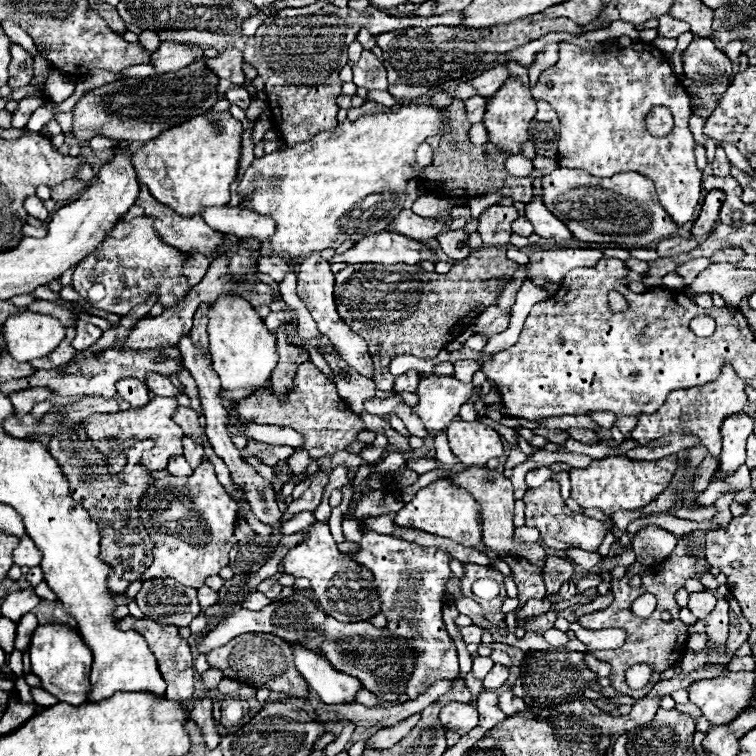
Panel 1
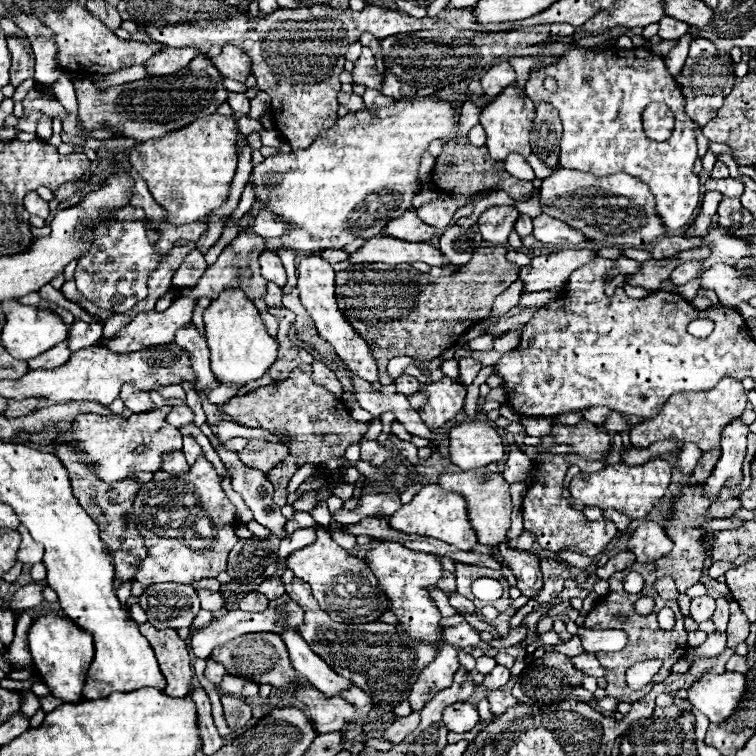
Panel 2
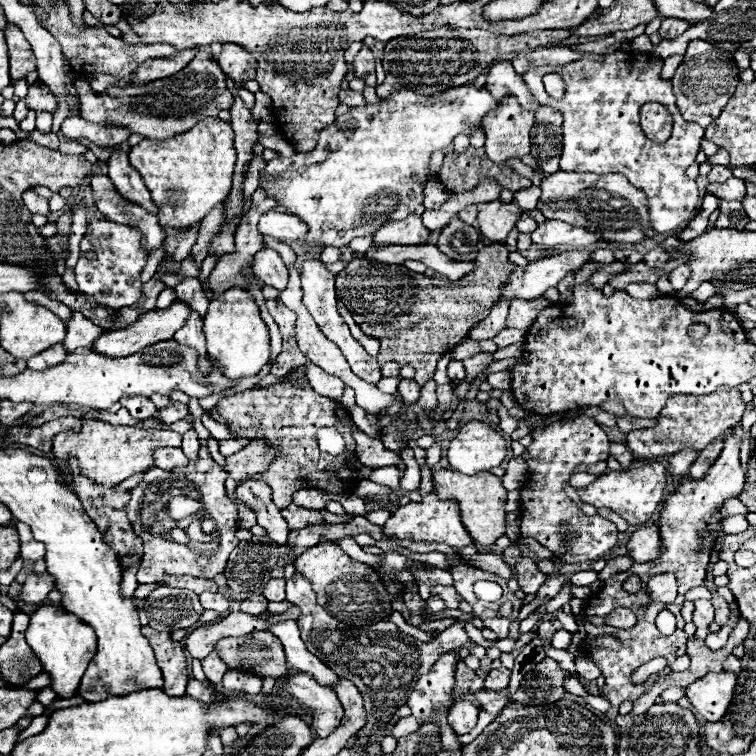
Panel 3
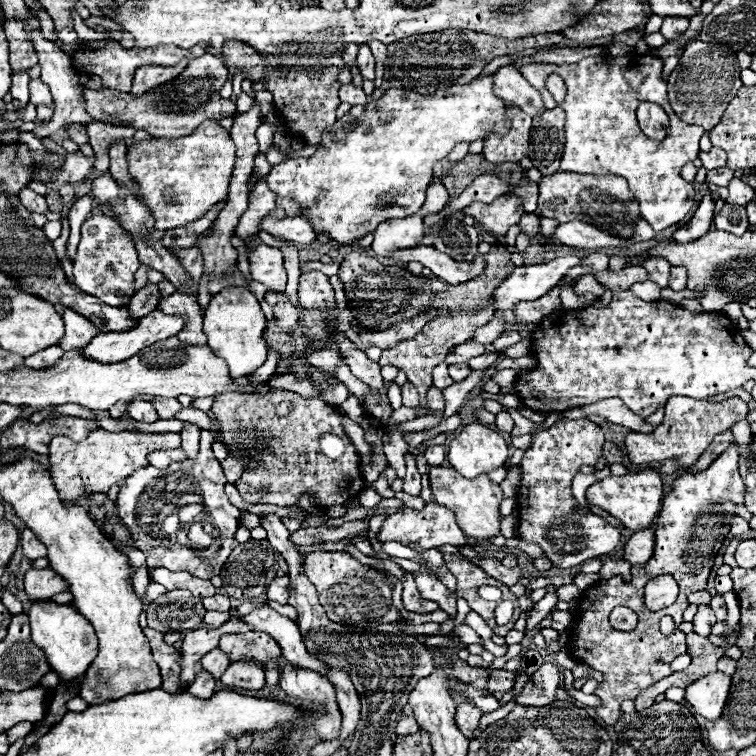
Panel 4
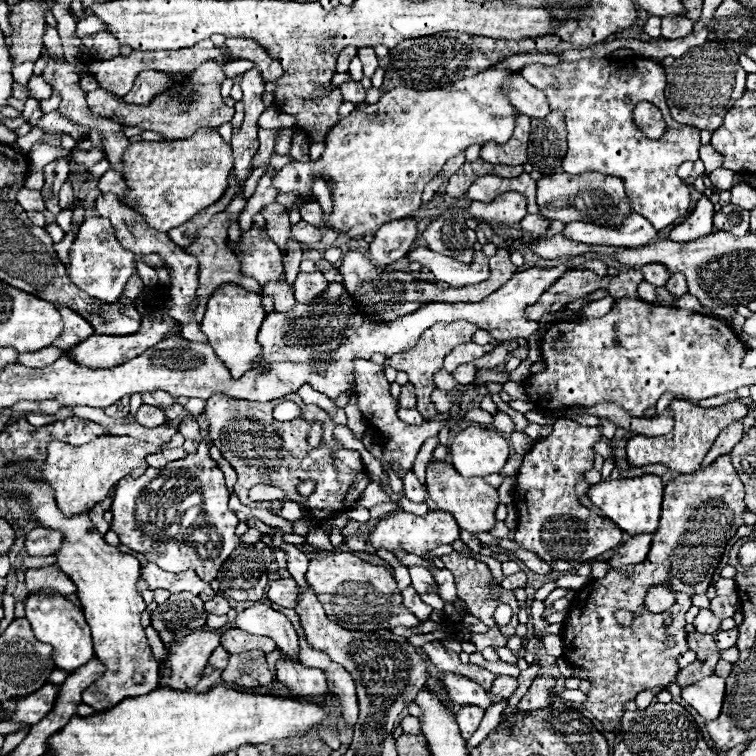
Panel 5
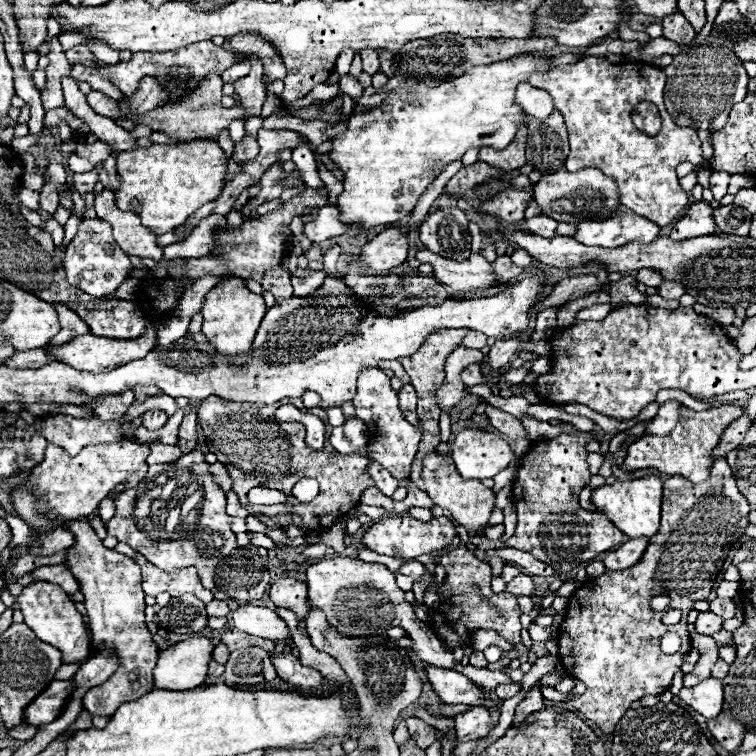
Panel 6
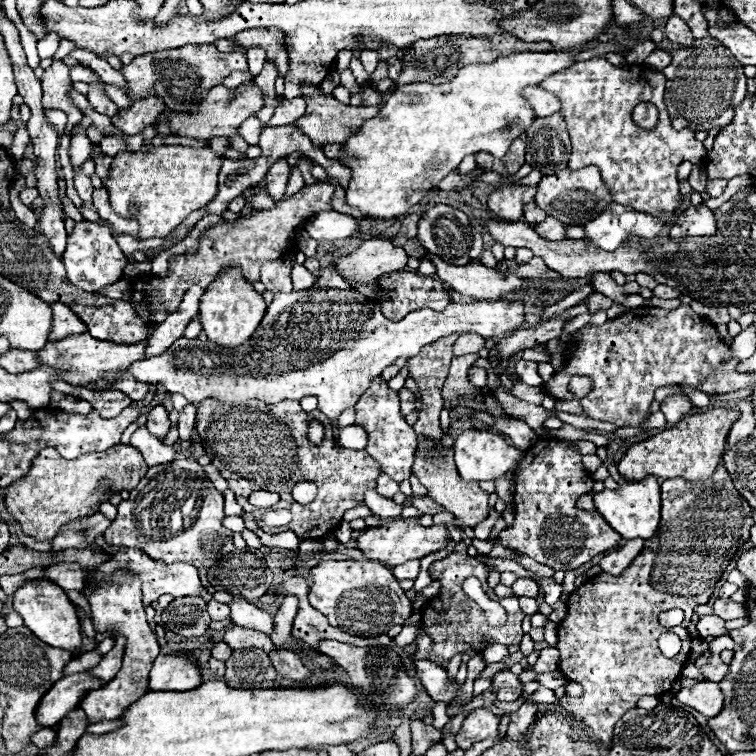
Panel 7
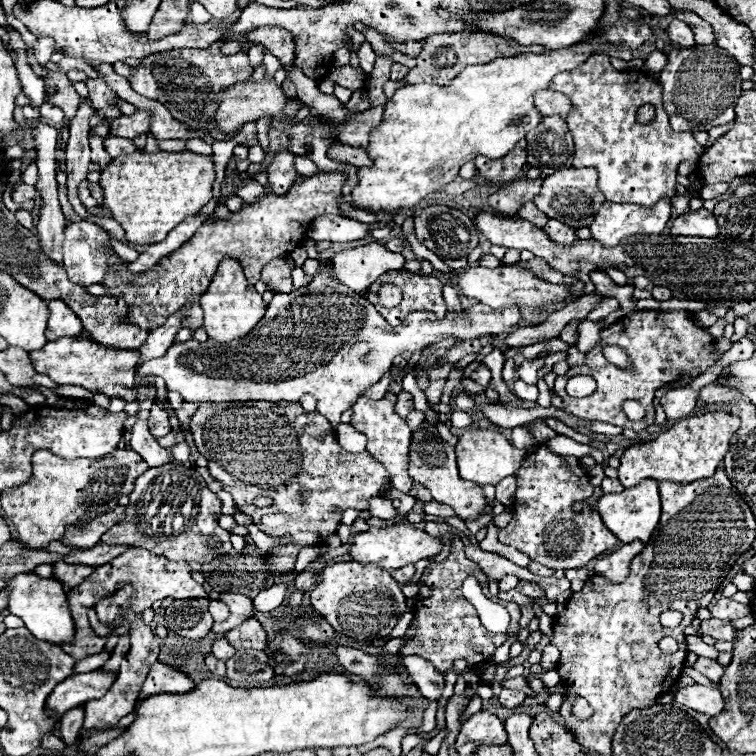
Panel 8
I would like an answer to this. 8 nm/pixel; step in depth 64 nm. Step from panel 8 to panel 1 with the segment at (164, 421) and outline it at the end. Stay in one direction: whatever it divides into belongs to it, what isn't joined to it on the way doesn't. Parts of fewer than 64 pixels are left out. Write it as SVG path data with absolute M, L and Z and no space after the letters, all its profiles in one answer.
M120 380L116 384L116 390L118 390L118 396L122 396L126 402L130 402L132 408L142 408L150 402L148 388L138 380Z

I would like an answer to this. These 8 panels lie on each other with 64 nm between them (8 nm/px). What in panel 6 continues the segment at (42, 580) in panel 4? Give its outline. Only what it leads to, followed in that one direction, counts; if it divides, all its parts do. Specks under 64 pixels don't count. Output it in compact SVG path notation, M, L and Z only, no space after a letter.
M56 564L56 566L40 566L34 570L34 580L44 580L44 582L52 582L58 584L64 592L74 594L80 590L78 580L74 578L72 570L66 564Z

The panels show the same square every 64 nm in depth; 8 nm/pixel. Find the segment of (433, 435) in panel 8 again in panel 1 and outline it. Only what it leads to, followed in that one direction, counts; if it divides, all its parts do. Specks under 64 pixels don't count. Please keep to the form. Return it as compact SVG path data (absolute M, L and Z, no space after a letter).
M470 468L464 470L460 474L450 476L450 482L468 490L474 500L480 504L480 520L482 520L482 542L486 544L488 550L496 552L496 554L514 554L514 556L522 556L526 560L530 560L536 566L544 566L546 554L544 548L536 542L536 544L518 544L514 542L514 524L512 524L512 510L514 510L514 490L508 478L504 478L500 472L496 470L488 470L488 468Z

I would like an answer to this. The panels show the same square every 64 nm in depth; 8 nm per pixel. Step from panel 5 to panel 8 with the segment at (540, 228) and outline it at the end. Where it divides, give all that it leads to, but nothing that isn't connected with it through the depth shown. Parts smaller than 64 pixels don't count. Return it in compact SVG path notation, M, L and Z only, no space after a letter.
M548 220L544 232L546 232L554 242L564 244L564 246L568 246L568 244L572 244L572 242L576 240L574 228L570 228L570 226L566 226L566 224L558 222L558 220Z

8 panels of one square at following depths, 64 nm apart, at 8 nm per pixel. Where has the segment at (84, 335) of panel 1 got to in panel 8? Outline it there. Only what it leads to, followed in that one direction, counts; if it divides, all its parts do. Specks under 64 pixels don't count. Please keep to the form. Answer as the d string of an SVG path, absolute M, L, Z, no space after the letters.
M50 300L48 312L50 318L46 328L46 338L50 342L64 336L78 336L82 332L82 322L78 320L78 316L74 316L74 312L70 312L70 308L66 308L62 300Z

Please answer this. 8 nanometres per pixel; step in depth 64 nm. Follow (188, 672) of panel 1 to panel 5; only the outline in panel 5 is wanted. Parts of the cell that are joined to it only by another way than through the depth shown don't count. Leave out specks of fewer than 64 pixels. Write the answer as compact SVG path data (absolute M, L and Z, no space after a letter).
M146 628L146 636L148 636L148 640L150 640L150 646L152 646L152 652L154 652L154 658L158 660L158 662L162 662L164 658L166 658L166 646L162 644L162 640L160 640L160 636L158 636L158 632L154 630L154 628Z

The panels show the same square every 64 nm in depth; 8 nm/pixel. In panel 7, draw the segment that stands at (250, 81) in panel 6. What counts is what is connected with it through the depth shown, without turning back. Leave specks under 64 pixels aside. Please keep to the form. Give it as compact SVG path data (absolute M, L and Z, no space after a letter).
M248 48L246 57L250 74L258 76L266 62L266 54L262 48Z

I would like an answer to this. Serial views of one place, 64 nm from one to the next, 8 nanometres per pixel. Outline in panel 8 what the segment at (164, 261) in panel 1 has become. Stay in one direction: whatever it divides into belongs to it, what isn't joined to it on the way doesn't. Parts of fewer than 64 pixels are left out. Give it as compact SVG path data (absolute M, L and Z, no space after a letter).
M70 222L64 226L64 268L68 272L70 282L74 284L100 284L104 280L108 256L104 254L104 242L108 242L108 234L92 224L92 222Z

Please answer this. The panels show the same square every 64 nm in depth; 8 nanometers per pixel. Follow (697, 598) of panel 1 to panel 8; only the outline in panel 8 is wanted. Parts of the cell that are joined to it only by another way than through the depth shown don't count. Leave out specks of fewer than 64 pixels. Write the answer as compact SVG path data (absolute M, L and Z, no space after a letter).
M704 620L702 622L702 632L706 636L712 636L716 640L722 640L722 642L736 642L738 638L738 630L732 626L730 620Z

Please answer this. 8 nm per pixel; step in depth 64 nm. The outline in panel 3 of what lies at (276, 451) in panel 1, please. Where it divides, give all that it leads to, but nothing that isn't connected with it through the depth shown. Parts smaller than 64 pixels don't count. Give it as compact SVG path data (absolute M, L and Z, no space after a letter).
M252 440L240 452L226 456L224 470L234 480L242 480L246 476L254 476L264 472L276 456L276 448L266 444L266 440Z

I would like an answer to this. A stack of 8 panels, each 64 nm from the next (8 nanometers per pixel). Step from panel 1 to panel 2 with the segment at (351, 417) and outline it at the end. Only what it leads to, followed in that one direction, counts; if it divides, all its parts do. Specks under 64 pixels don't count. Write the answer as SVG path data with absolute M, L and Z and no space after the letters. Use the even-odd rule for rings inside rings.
M310 364L296 366L292 370L292 376L296 376L296 378L288 378L288 380L272 384L272 386L256 388L244 396L234 396L228 402L224 402L224 406L222 406L222 414L230 416L230 420L240 426L264 428L268 432L282 434L282 436L290 438L290 442L286 444L288 456L278 462L282 466L274 466L272 472L266 474L266 478L274 484L274 502L278 506L286 504L286 498L288 498L286 486L298 468L302 468L304 464L314 464L316 468L324 470L326 462L330 458L344 456L346 448L352 444L358 444L360 438L368 430L368 424L360 424L360 422L352 420L352 416L342 400L338 400L334 394L326 392L324 388L320 388L312 382L312 366ZM324 430L336 432L340 436L342 444L338 448L324 446L324 442L322 442Z

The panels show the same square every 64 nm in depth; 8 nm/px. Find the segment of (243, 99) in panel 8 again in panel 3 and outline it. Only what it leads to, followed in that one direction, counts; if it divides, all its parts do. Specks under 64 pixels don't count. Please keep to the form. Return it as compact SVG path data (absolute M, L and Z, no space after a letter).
M198 52L180 74L138 88L132 84L128 88L110 86L108 94L98 94L90 88L88 82L78 80L76 90L84 120L104 122L118 128L130 128L132 132L154 140L178 136L204 118L216 118L222 110L230 110L234 102L232 94L226 88L226 74L222 72L218 60L210 52Z

